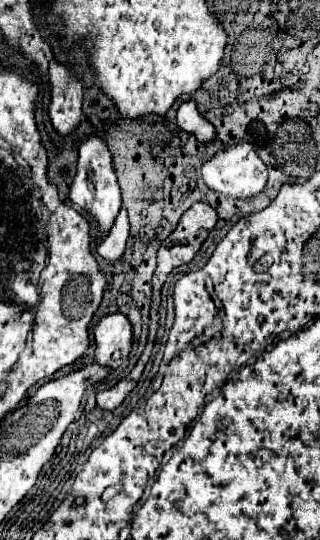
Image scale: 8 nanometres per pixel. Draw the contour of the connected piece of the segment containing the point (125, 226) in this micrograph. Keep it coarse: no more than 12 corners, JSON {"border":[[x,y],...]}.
{"border":[[121,209],[97,255],[115,263],[125,253],[129,237],[127,211]]}

